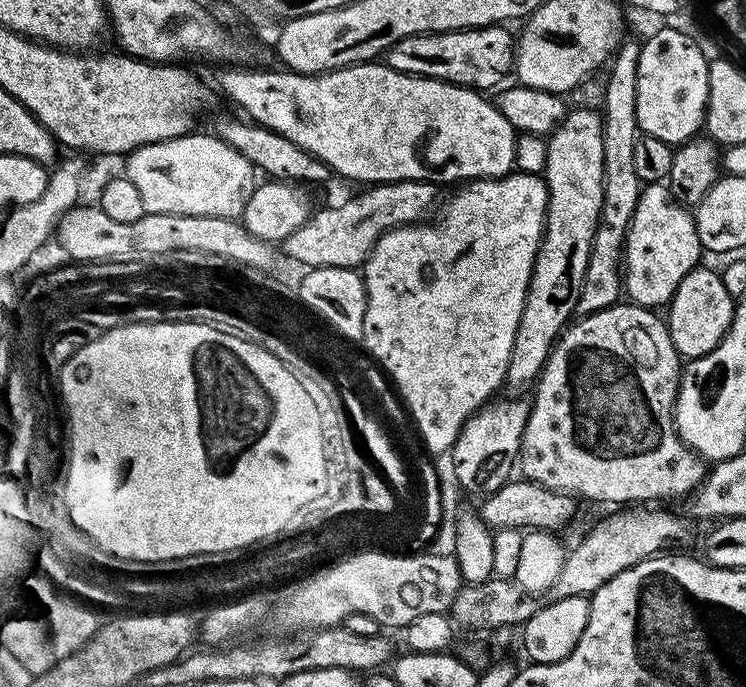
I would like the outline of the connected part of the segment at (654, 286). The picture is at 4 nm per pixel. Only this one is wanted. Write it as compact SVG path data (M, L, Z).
M667 183L644 184L634 218L624 236L623 295L643 308L663 309L678 290L678 282L701 263L700 256L702 249L695 215L672 197Z

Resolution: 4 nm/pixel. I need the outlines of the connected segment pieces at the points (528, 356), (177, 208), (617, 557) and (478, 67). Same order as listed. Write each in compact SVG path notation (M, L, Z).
M591 108L571 109L549 135L547 144L547 164L542 174L548 187L548 216L544 237L536 252L522 318L519 319L514 346L511 348L511 362L504 375L503 387L509 388L512 391L509 393L512 394L524 394L527 388L529 391L539 380L540 372L548 361L553 345L576 311L592 253L593 239L600 225L601 208L604 205L605 144L601 113Z
M189 134L173 140L163 140L135 148L127 157L126 175L142 194L142 202L146 202L146 210L154 214L206 214L207 216L239 217L243 213L246 202L250 202L250 194L254 194L258 183L257 169L244 158L238 150L222 142L217 136L205 134L196 136Z
M636 506L631 510L616 510L609 520L596 525L573 552L571 549L565 555L562 570L550 589L551 599L561 600L597 592L603 584L610 582L610 578L622 574L622 570L671 549L668 547L679 540L690 539L693 521L687 515L675 516L660 508L663 507Z
M507 27L461 28L454 32L423 32L420 36L402 38L386 53L388 67L405 72L411 76L428 76L431 80L445 80L448 84L459 84L473 90L495 89L504 75L511 73L516 58L514 36L507 32Z

